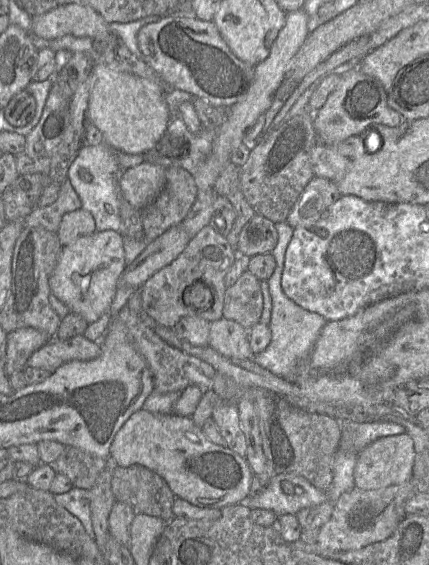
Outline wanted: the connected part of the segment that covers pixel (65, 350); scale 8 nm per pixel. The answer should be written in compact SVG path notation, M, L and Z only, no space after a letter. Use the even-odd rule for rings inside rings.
M83 335L68 340L52 338L29 357L26 366L53 372L64 363L73 360L89 361L97 358L100 353L99 342L89 341Z

